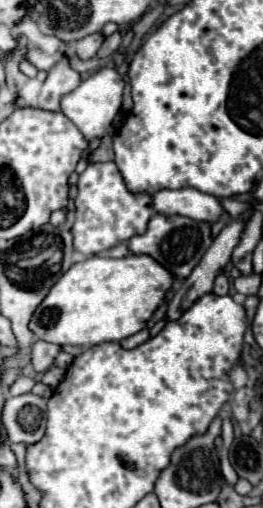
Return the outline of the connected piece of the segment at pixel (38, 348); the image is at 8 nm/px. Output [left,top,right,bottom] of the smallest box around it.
[31,341,61,373]

